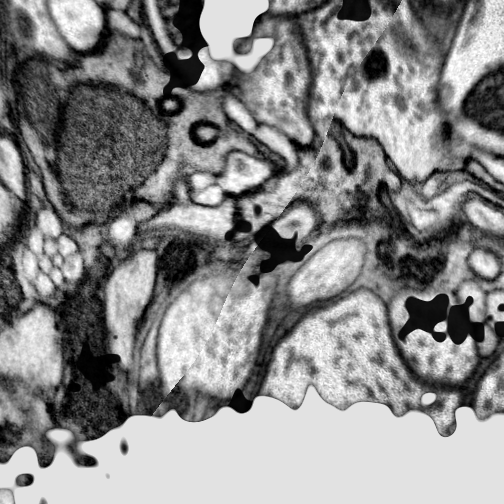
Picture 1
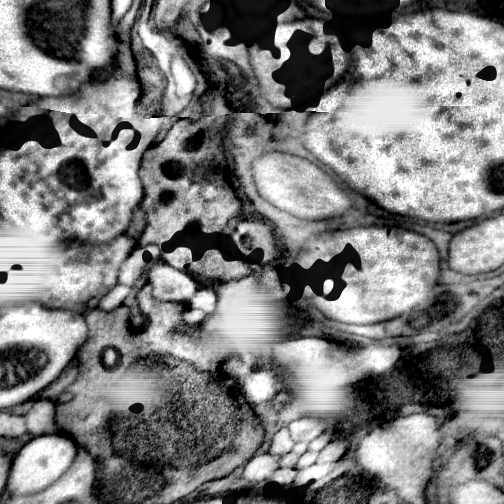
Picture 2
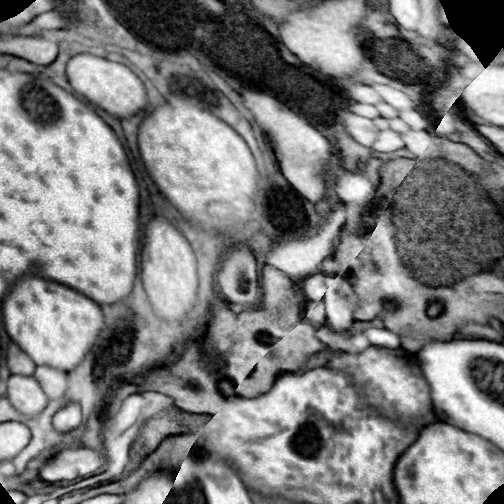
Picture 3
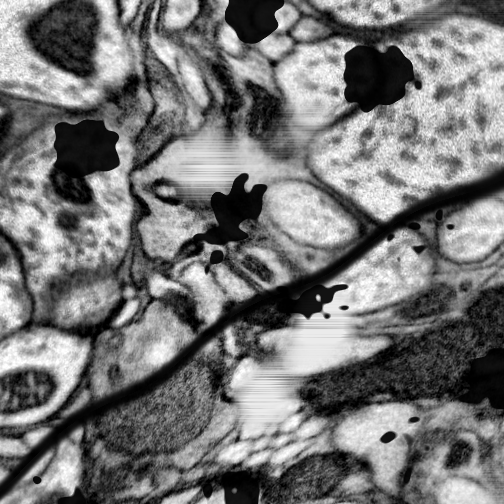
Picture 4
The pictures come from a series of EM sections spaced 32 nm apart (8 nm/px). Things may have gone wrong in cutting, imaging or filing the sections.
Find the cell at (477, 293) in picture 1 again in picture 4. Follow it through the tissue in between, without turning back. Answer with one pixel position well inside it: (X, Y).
(275, 46)

